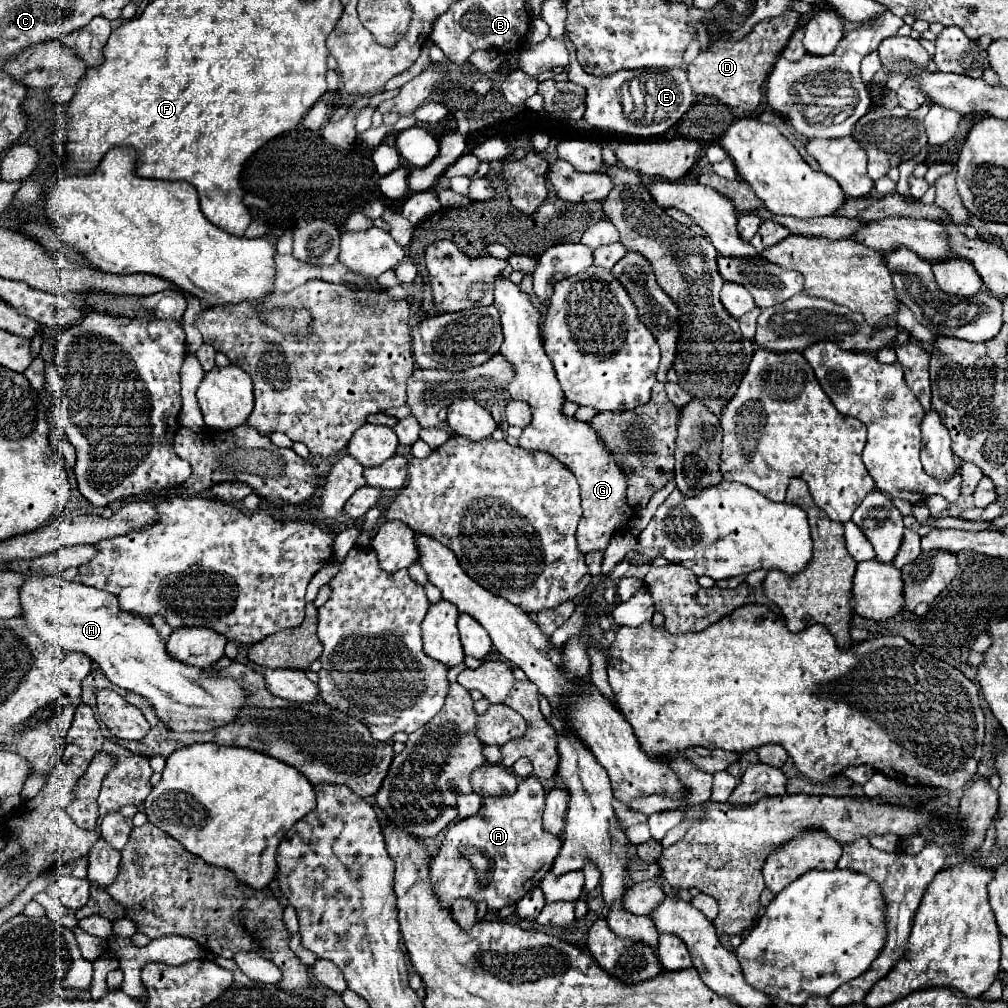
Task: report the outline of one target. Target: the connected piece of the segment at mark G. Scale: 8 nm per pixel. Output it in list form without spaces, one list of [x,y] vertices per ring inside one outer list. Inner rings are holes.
[[[499,276],[495,280],[495,308],[501,314],[503,326],[503,344],[499,354],[513,368],[515,378],[509,382],[507,392],[513,400],[523,400],[531,406],[533,420],[523,430],[519,442],[527,450],[543,450],[557,458],[565,468],[571,468],[579,486],[581,486],[581,504],[583,520],[577,528],[577,550],[585,556],[589,552],[603,552],[609,546],[613,534],[621,534],[629,528],[635,510],[627,506],[627,476],[623,468],[615,462],[609,448],[601,442],[591,424],[577,418],[567,418],[563,414],[565,396],[551,368],[551,360],[545,354],[541,336],[539,336],[539,312],[529,302],[529,296],[519,290],[519,284]],[[627,506],[627,508],[625,508]]]

